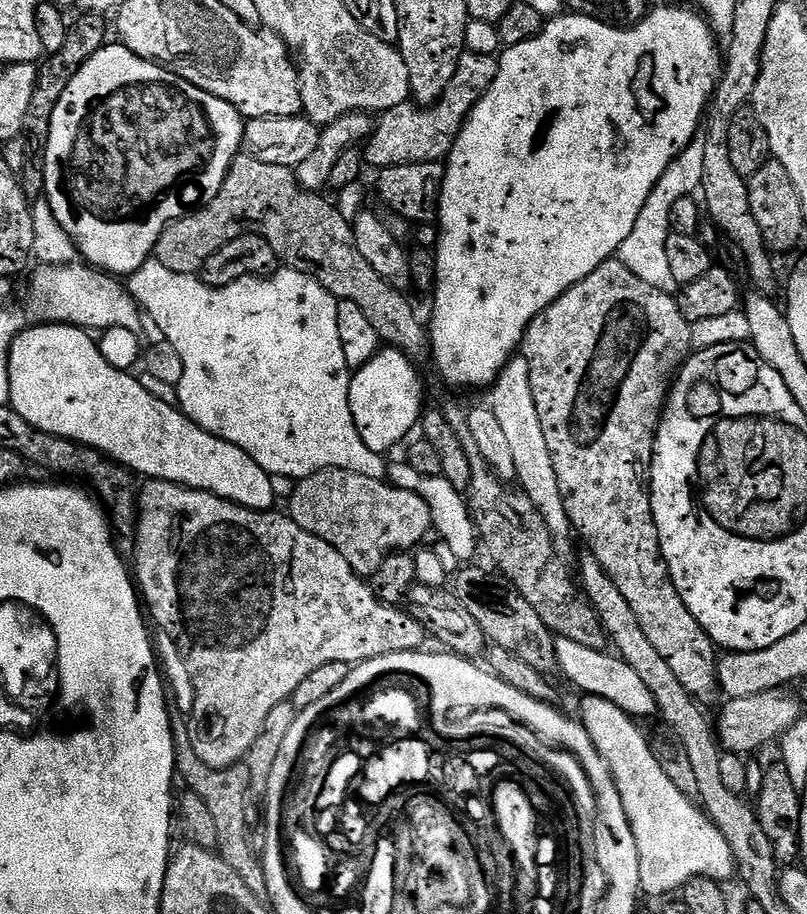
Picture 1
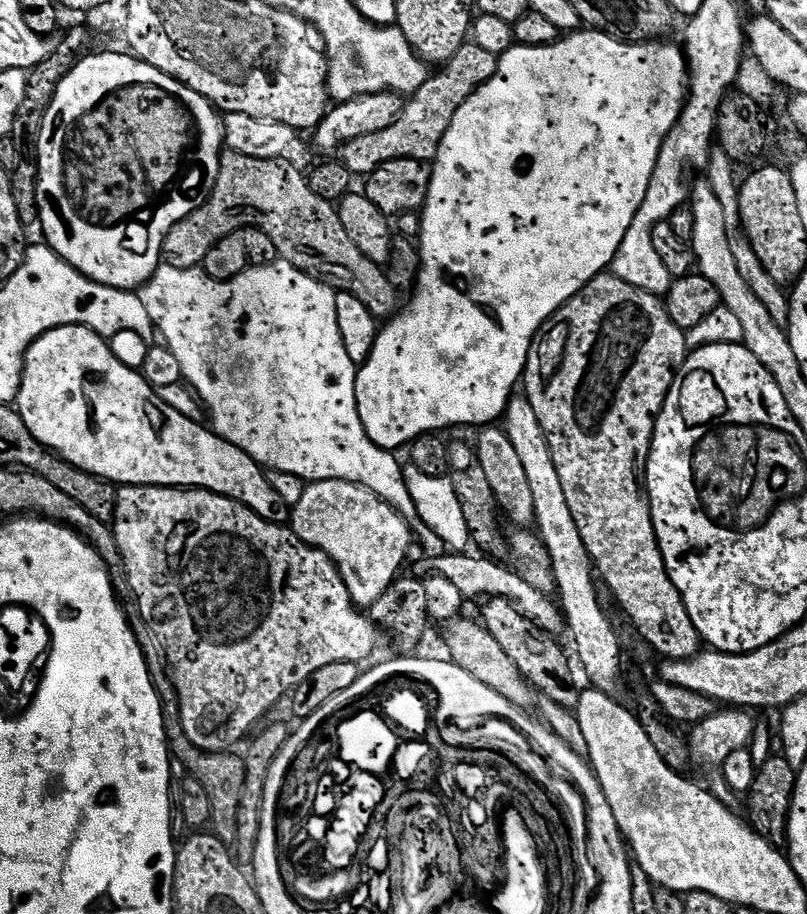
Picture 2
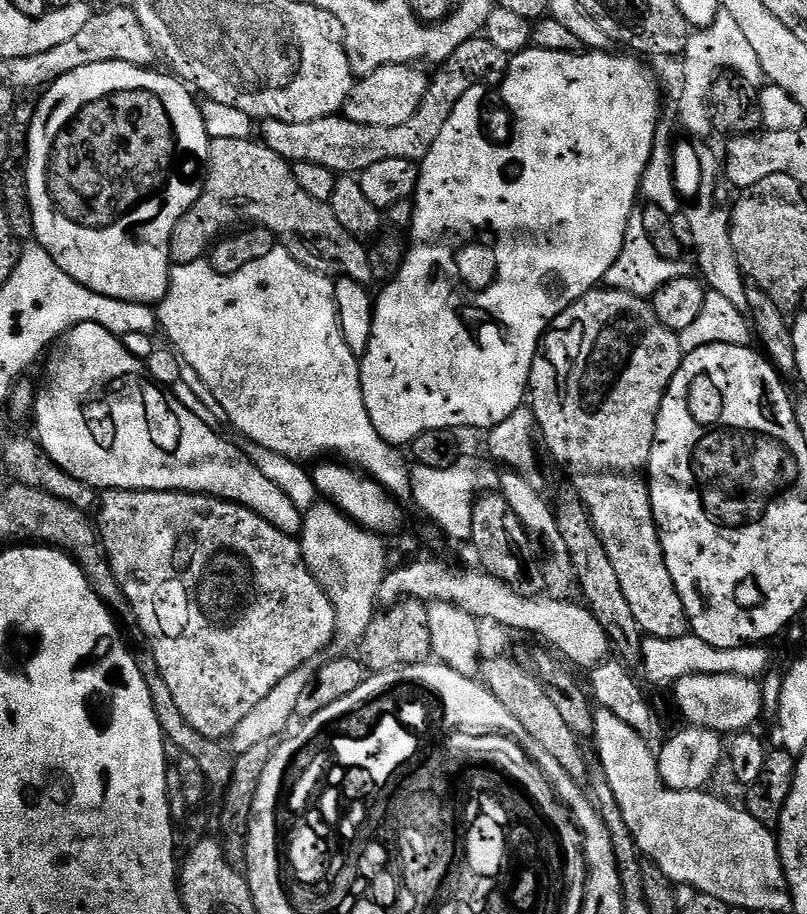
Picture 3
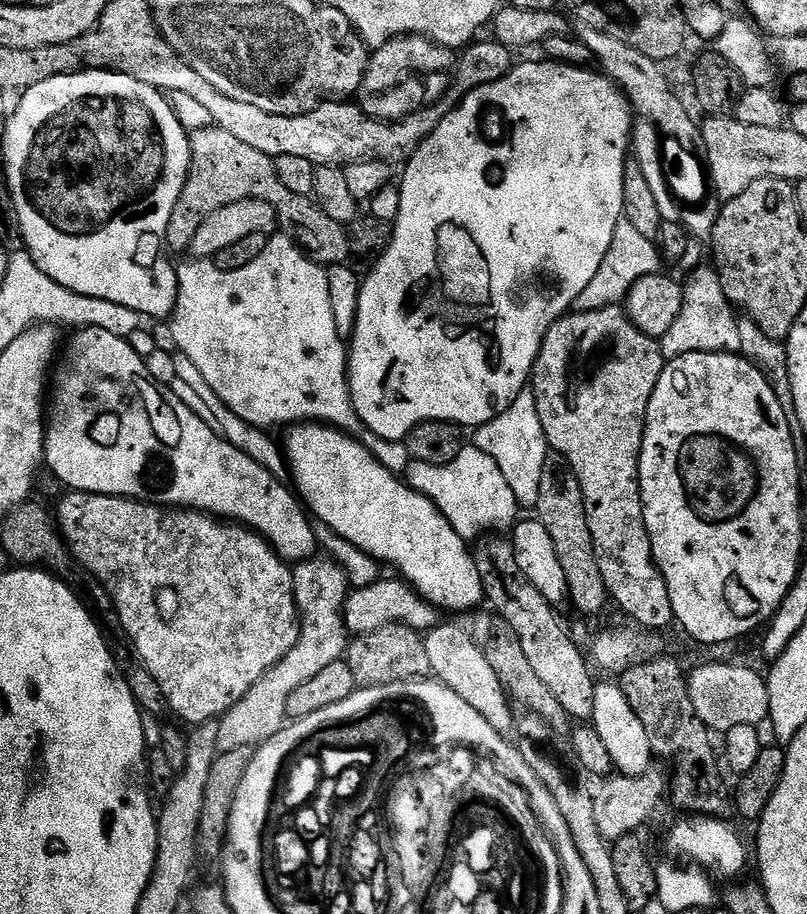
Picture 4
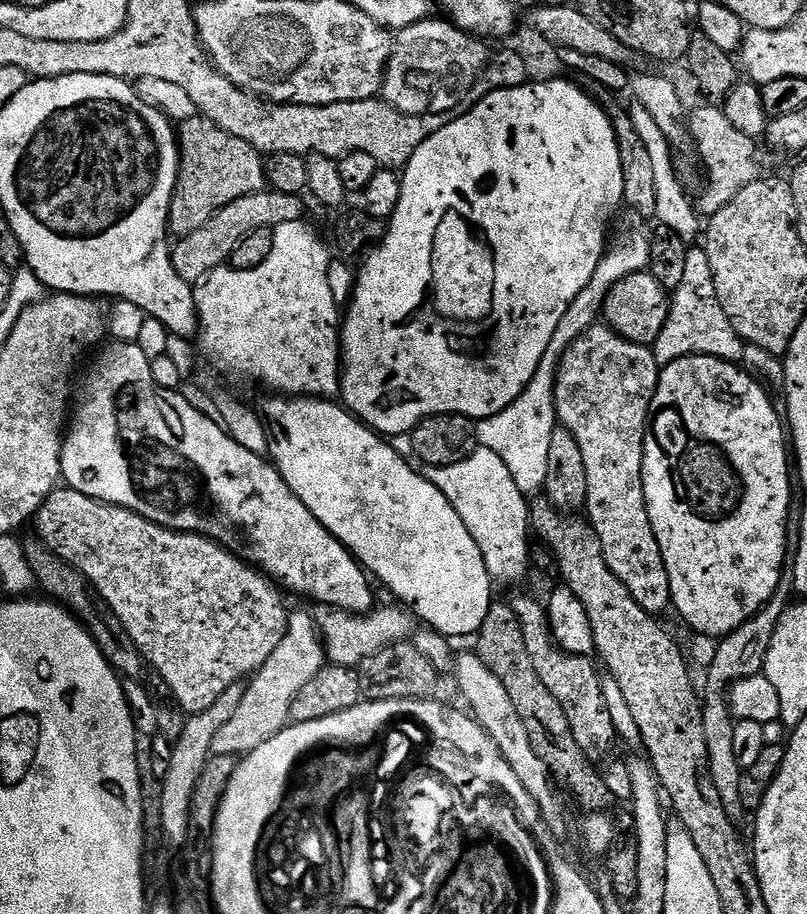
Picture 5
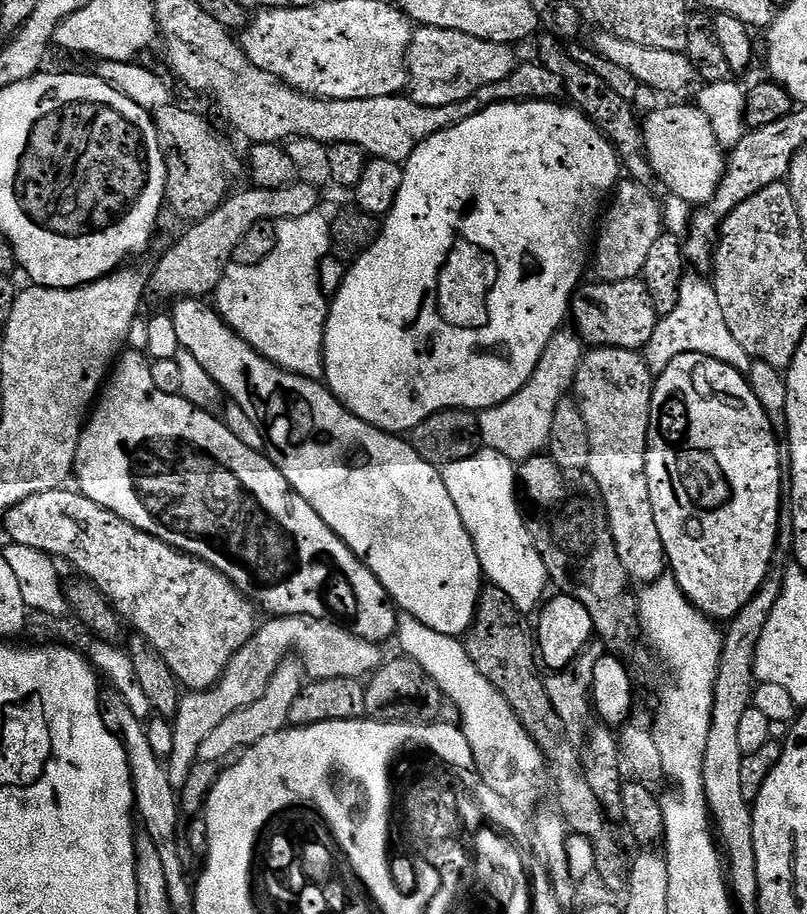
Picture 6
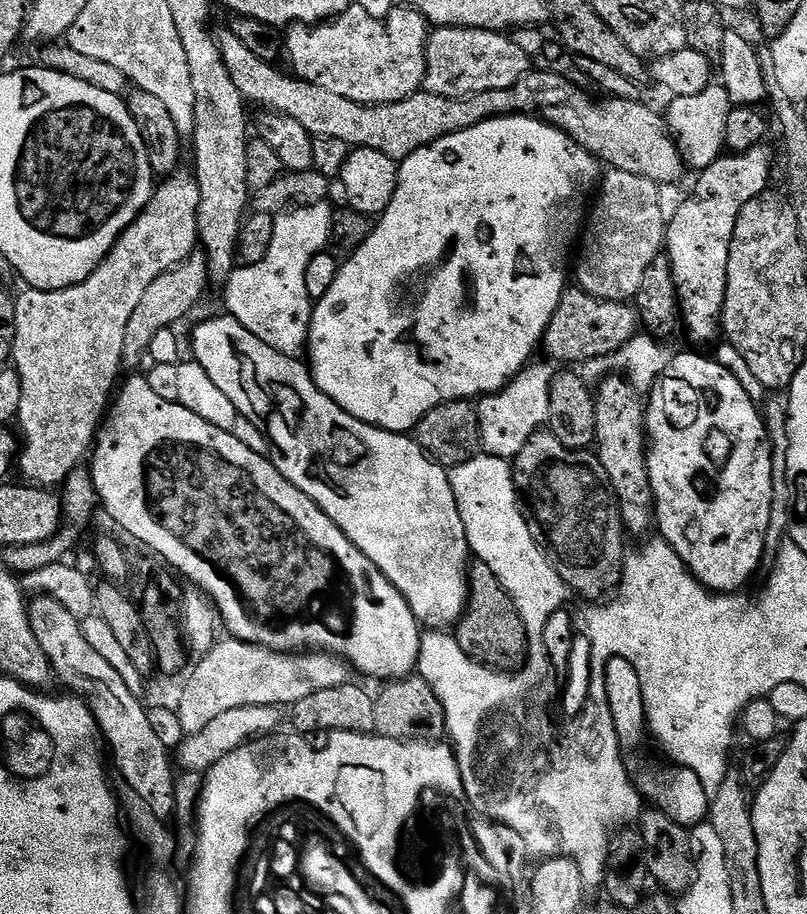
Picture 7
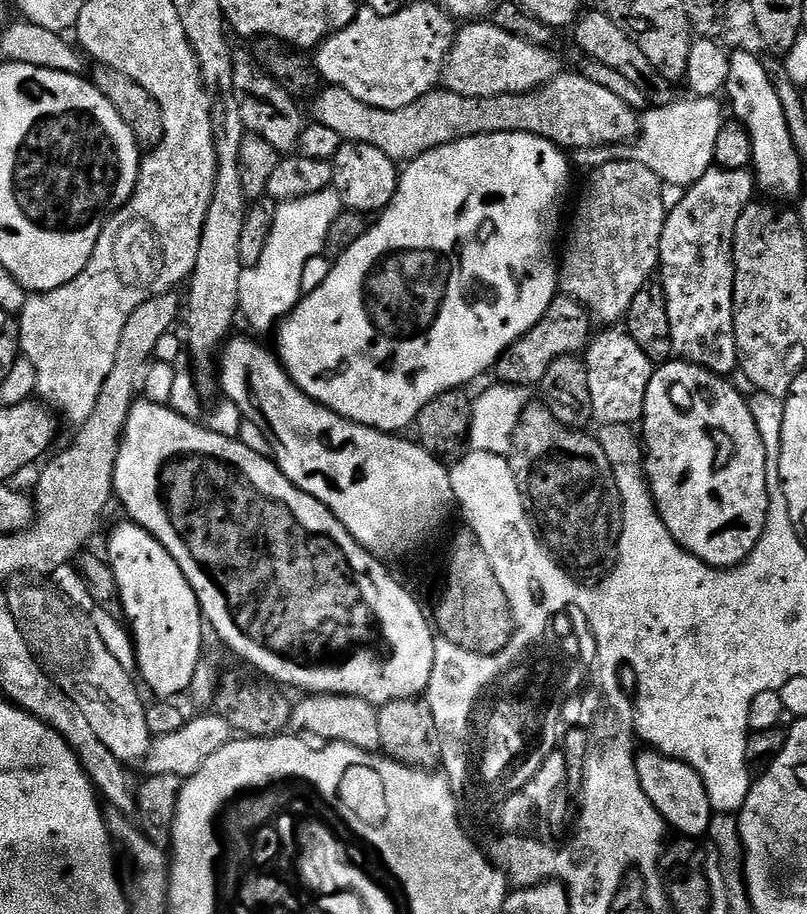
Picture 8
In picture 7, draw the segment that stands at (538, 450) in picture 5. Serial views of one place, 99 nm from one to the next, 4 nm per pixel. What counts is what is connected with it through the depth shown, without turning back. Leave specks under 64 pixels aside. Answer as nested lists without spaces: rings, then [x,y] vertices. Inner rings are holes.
[[[552,362],[536,363],[529,363],[501,392],[493,392],[479,401],[476,413],[480,423],[480,448],[487,455],[511,461],[535,432],[549,423],[550,386],[558,368]]]

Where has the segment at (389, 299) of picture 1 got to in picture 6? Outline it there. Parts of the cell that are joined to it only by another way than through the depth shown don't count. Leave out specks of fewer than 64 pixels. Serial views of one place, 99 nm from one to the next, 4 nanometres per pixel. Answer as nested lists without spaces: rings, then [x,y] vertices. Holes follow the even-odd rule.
[[[172,105],[154,114],[160,146],[168,162],[167,207],[180,220],[195,222],[206,219],[228,199],[233,191],[232,179],[242,172],[242,160],[228,148],[216,145],[216,136],[196,112]]]

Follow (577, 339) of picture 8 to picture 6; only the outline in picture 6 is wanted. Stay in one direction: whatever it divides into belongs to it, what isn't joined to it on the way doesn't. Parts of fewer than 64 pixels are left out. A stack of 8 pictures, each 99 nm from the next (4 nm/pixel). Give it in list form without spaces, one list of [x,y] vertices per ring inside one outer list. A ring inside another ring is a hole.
[[[643,279],[595,283],[585,283],[572,295],[570,316],[576,319],[574,328],[580,339],[585,345],[597,348],[625,348],[631,352],[644,350],[650,342],[658,317]]]

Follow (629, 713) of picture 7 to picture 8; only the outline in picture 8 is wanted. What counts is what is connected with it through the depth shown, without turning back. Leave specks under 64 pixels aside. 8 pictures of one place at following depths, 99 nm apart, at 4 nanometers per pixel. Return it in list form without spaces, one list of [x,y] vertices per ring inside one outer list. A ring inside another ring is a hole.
[[[642,750],[635,753],[636,773],[642,786],[642,794],[662,814],[665,825],[684,838],[700,838],[707,833],[713,818],[712,807],[704,789],[702,778],[686,762],[663,756],[655,750]]]

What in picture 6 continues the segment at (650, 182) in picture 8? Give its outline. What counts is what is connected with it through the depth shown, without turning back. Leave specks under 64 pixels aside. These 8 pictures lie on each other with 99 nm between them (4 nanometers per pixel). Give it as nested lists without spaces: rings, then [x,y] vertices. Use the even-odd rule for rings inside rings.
[[[631,178],[621,179],[617,183],[594,236],[594,264],[596,260],[596,272],[600,275],[597,277],[603,283],[637,279],[643,273],[646,257],[654,246],[654,241],[660,237],[661,232],[665,231],[661,201],[656,201],[656,196],[650,189],[648,184],[639,184],[637,180]]]

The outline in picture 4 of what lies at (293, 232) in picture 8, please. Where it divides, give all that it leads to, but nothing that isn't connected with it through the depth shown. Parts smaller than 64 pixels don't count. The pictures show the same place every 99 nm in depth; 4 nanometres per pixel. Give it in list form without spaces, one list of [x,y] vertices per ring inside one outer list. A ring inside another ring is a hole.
[[[281,234],[272,236],[268,241],[266,250],[250,266],[242,266],[242,270],[227,272],[222,270],[216,263],[208,258],[192,258],[189,264],[180,264],[176,270],[176,277],[180,283],[180,294],[176,300],[176,310],[170,317],[172,323],[172,336],[176,339],[179,351],[198,366],[202,374],[204,384],[212,387],[213,392],[224,402],[231,415],[245,420],[247,424],[253,424],[255,428],[273,430],[280,428],[283,424],[295,426],[309,422],[331,424],[333,428],[339,428],[349,434],[355,433],[361,427],[359,413],[356,412],[356,403],[352,400],[352,385],[350,383],[350,352],[346,347],[345,337],[338,330],[334,322],[334,306],[330,302],[330,282],[328,273],[321,265],[312,259],[291,236]]]

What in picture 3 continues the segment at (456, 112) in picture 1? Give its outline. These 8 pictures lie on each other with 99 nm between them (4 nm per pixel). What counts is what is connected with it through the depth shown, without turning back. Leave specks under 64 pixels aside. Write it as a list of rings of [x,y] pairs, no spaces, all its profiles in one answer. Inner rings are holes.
[[[477,38],[462,42],[462,46],[458,46],[458,50],[454,50],[454,54],[450,54],[450,58],[435,69],[436,77],[433,75],[429,79],[418,110],[409,120],[402,122],[402,126],[362,126],[358,122],[350,122],[342,114],[333,114],[314,122],[265,120],[259,125],[258,132],[267,148],[284,160],[318,162],[318,166],[326,166],[337,174],[359,174],[366,170],[366,166],[374,166],[374,162],[382,162],[385,158],[419,162],[430,146],[434,146],[434,138],[442,134],[442,126],[446,126],[446,118],[450,118],[462,94],[477,87],[483,76],[492,76],[495,72],[507,73],[509,59],[509,53],[498,50],[498,46],[489,40]]]

